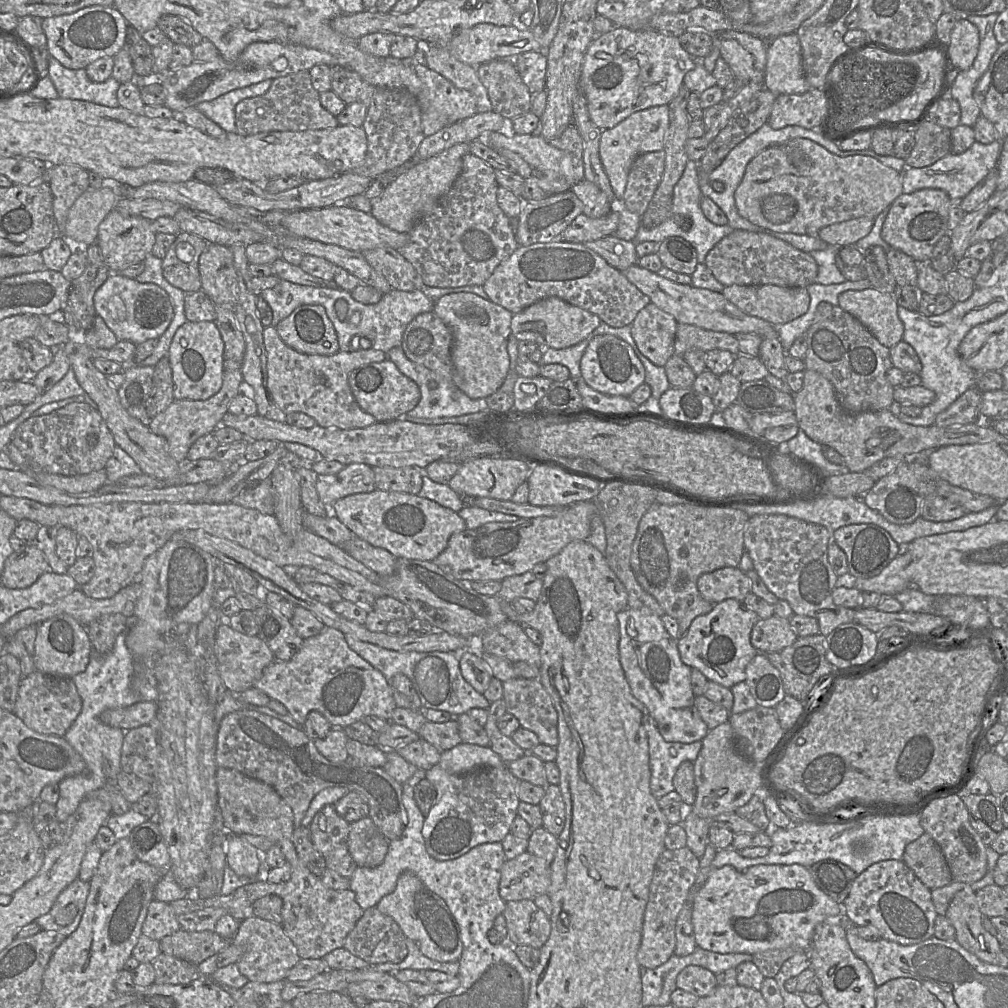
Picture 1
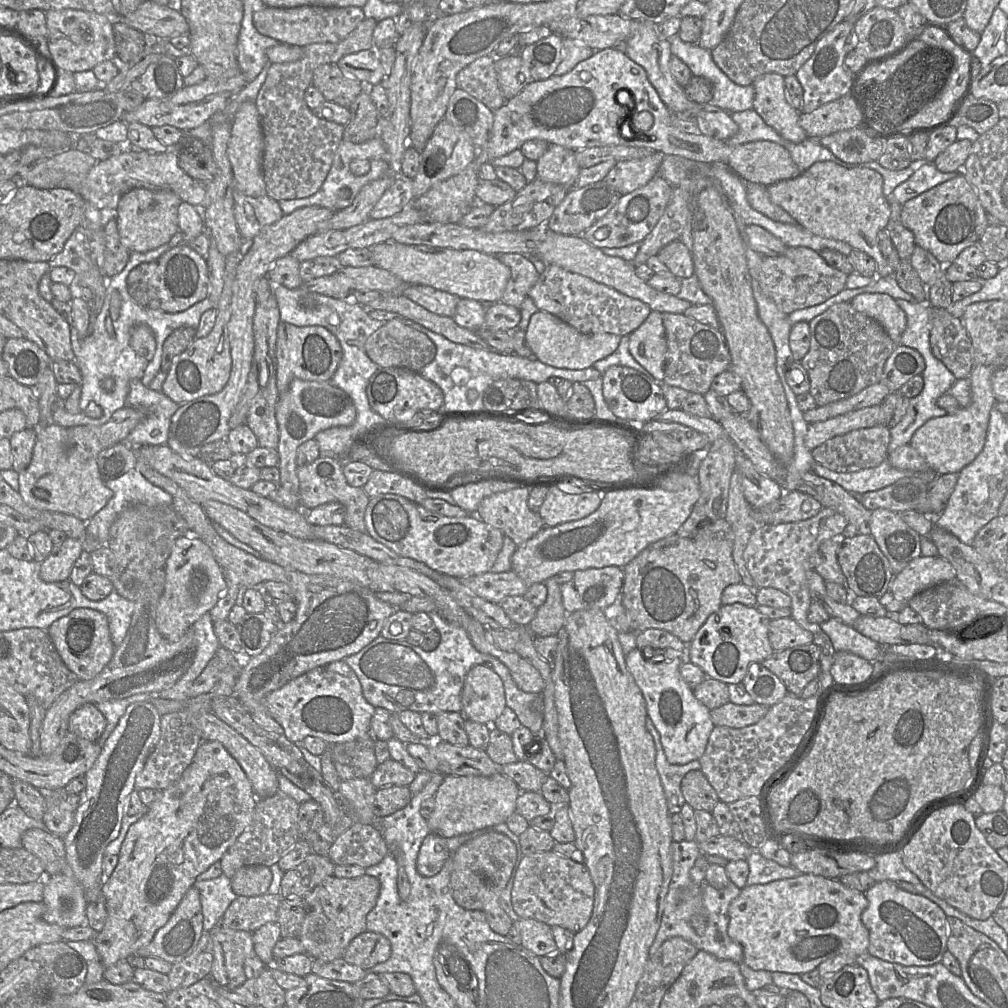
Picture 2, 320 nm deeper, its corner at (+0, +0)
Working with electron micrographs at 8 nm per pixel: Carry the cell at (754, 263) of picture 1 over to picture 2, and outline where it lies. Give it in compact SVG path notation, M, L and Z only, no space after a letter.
M788 247L778 256L763 256L759 275L762 292L787 315L825 302L846 288L848 275L831 267L818 252L807 247Z

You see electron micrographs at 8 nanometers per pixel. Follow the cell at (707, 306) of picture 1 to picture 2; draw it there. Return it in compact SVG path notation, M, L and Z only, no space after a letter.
M546 227L545 230L545 238L541 243L538 243L538 248L535 255L539 257L546 265L557 265L566 271L586 276L598 283L611 287L622 294L642 301L647 304L652 311L683 314L685 310L692 305L687 300L680 299L674 295L662 293L652 288L647 282L643 281L636 275L636 266L634 263L628 262L620 257L606 255L602 249L593 246L591 243L586 241L582 235L564 235L551 231Z

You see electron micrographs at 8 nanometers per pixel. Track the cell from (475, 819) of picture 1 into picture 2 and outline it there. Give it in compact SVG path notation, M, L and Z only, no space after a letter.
M430 832L423 840L417 861L417 872L424 877L436 875L451 856L447 838Z

